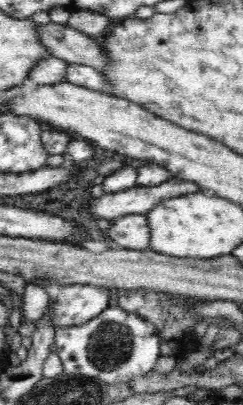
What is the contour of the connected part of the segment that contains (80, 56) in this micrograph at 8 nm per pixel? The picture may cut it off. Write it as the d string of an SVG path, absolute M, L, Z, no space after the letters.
M38 24L38 36L48 53L66 62L89 65L97 70L108 65L108 54L96 39L66 24Z

